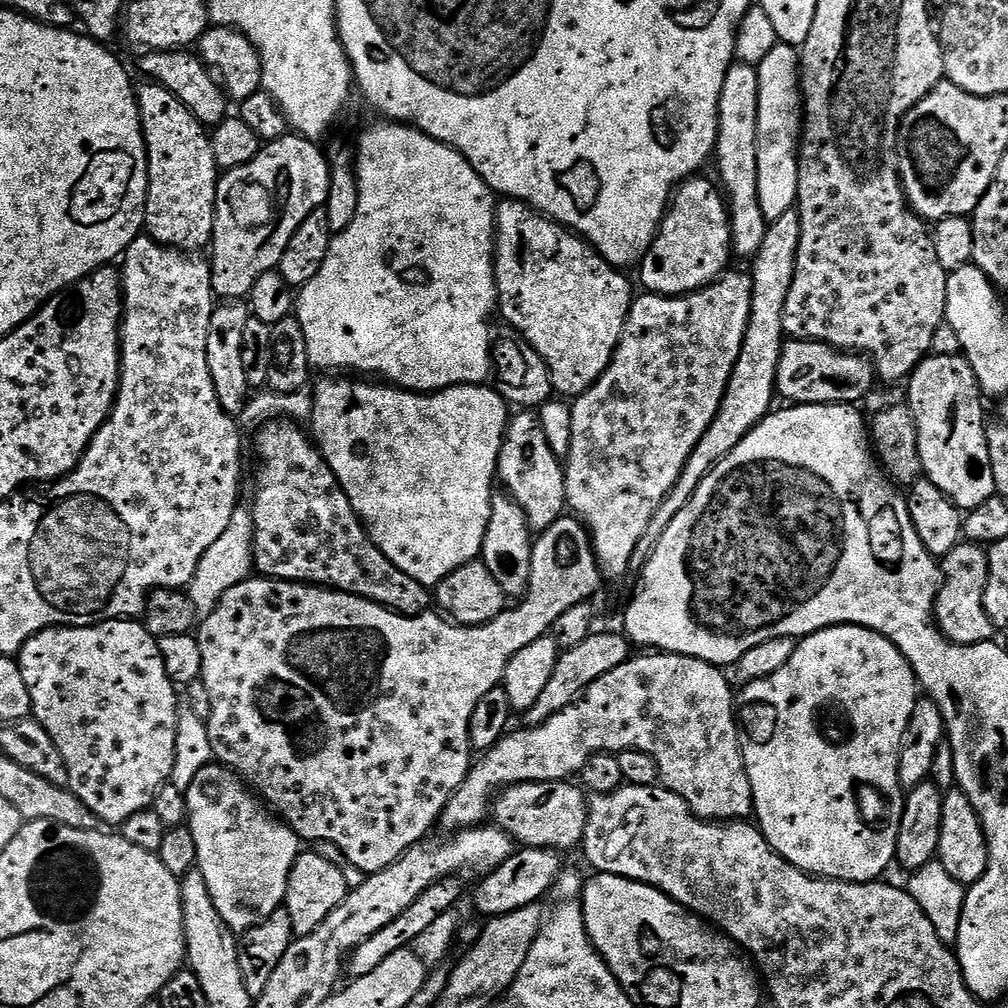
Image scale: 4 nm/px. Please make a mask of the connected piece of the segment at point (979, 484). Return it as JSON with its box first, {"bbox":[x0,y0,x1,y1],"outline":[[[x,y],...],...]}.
{"bbox":[906,354,996,508],"outline":[[[963,354],[929,355],[912,372],[906,387],[906,405],[918,430],[924,476],[954,501],[957,508],[982,506],[986,498],[996,495],[996,483],[990,466],[988,428],[984,424],[985,401],[970,362]]]}

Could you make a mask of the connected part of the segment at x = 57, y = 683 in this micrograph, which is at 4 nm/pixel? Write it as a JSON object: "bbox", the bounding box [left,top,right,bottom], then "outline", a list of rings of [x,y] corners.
{"bbox":[18,618,178,826],"outline":[[[125,618],[122,620],[107,620],[94,626],[82,626],[81,628],[47,628],[22,646],[18,654],[18,663],[22,670],[22,682],[30,690],[30,702],[32,703],[32,716],[36,723],[41,724],[50,734],[54,746],[58,746],[58,754],[62,754],[62,762],[66,762],[66,774],[68,775],[67,788],[78,798],[82,798],[82,803],[90,806],[101,825],[119,826],[125,824],[134,814],[147,812],[151,809],[156,800],[158,790],[162,790],[164,784],[172,779],[174,770],[174,746],[176,745],[176,731],[178,730],[178,699],[176,700],[177,685],[170,682],[166,674],[166,666],[162,666],[162,654],[157,637],[151,636],[145,630],[143,623],[136,618]]]}

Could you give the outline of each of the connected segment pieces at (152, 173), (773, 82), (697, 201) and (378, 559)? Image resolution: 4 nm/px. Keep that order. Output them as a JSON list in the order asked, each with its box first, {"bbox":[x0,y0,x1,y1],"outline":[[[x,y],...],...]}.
[{"bbox":[136,82,218,254],"outline":[[[144,82],[136,88],[140,125],[148,151],[148,193],[144,203],[144,228],[160,244],[189,254],[212,243],[216,217],[218,169],[205,125],[166,86]]]},{"bbox":[755,42,804,222],"outline":[[[777,42],[774,50],[770,50],[770,54],[766,54],[766,58],[762,58],[760,64],[755,65],[758,74],[758,206],[762,206],[762,214],[765,221],[771,222],[782,218],[782,214],[786,214],[786,210],[796,207],[796,199],[798,198],[798,170],[800,169],[800,137],[804,127],[804,98],[800,87],[800,52],[793,45],[781,44]]]},{"bbox":[638,178,733,296],"outline":[[[689,178],[675,189],[670,207],[664,213],[664,220],[656,232],[650,250],[638,265],[643,291],[654,296],[686,296],[707,284],[719,280],[729,271],[728,259],[733,259],[732,222],[728,218],[728,206],[721,189],[715,183],[701,178]]]},{"bbox":[250,418,434,616],"outline":[[[273,418],[259,425],[260,433],[256,436],[256,456],[260,459],[260,473],[256,476],[256,497],[252,500],[250,511],[252,514],[252,562],[255,571],[261,577],[271,578],[273,580],[295,580],[298,584],[314,584],[322,588],[335,588],[337,592],[348,592],[351,596],[360,596],[363,600],[369,600],[375,604],[380,604],[384,608],[390,609],[392,612],[398,612],[402,616],[420,616],[424,612],[429,611],[434,604],[434,596],[425,585],[420,584],[414,578],[410,578],[402,570],[398,570],[398,566],[394,566],[394,562],[390,562],[390,558],[386,558],[386,554],[382,554],[382,550],[378,550],[378,546],[361,524],[356,511],[350,506],[350,502],[346,498],[346,494],[340,489],[340,483],[334,478],[334,474],[328,469],[328,463],[324,461],[320,454],[320,449],[306,435],[299,423],[293,422],[288,418]]]}]

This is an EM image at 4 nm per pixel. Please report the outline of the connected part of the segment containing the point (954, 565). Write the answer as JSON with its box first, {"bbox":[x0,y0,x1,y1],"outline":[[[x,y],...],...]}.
{"bbox":[934,542,994,646],"outline":[[[961,542],[939,561],[942,579],[936,595],[934,623],[951,644],[984,646],[994,635],[990,618],[986,614],[984,595],[988,577],[988,554],[979,544]]]}

